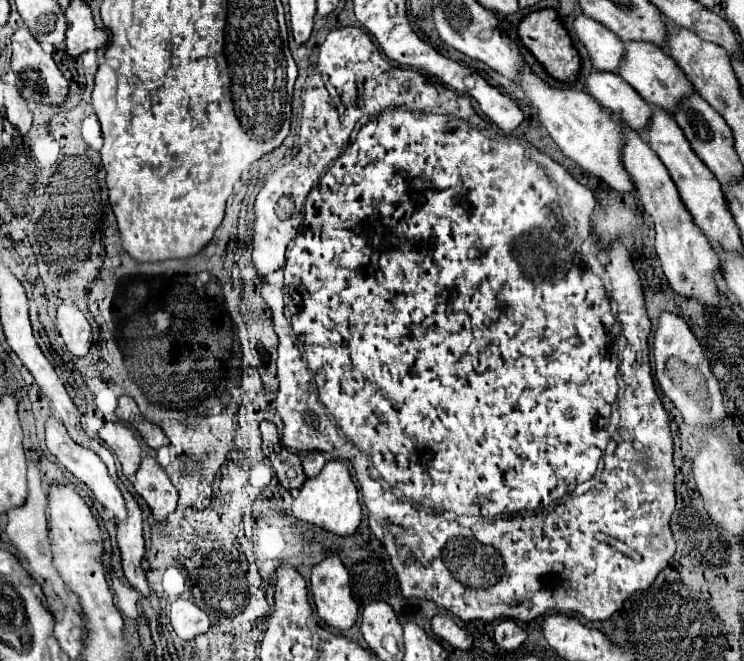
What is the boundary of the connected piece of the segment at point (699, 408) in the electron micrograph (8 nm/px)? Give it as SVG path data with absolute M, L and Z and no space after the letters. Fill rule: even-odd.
M661 312L659 326L655 330L653 342L653 358L655 358L655 378L661 390L671 398L671 402L679 408L685 422L691 426L711 424L725 416L723 398L719 390L719 382L711 372L707 358L703 356L701 344L685 324L685 320L673 312Z

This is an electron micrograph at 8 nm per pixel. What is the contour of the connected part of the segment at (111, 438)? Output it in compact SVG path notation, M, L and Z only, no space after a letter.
M107 422L101 430L99 430L99 438L105 446L109 446L115 456L121 462L123 474L129 478L137 472L137 438L133 436L133 432L121 424L121 422Z

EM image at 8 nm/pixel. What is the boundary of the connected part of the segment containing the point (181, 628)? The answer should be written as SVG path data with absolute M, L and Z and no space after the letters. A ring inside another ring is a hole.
M175 600L171 604L171 626L181 640L193 640L211 628L207 614L189 600Z

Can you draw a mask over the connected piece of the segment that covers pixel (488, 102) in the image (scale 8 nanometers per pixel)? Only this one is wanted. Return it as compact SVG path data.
M475 76L475 88L471 90L471 98L477 104L479 112L507 134L523 122L523 112L517 102L503 96L497 88L489 86L481 76Z

